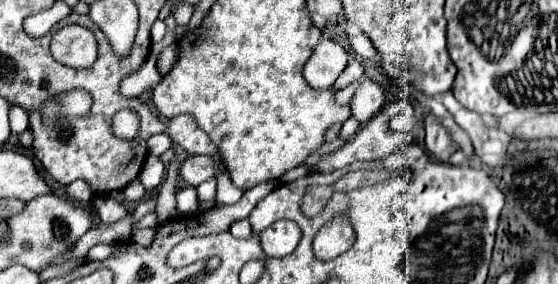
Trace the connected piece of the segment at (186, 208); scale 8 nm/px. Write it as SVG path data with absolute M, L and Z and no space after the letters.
M184 186L182 190L178 190L176 198L178 198L176 210L178 210L180 216L194 216L194 214L198 214L200 208L198 208L198 198L196 198L196 188L194 186Z

